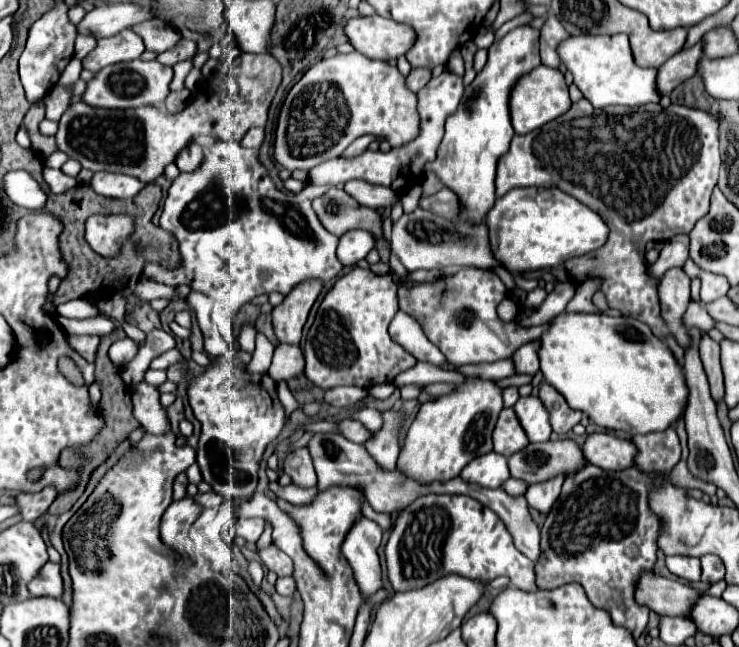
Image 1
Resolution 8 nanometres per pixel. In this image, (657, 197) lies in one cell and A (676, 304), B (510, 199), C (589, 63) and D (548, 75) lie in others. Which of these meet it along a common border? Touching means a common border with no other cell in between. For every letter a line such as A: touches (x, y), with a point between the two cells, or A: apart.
A: touches (659, 306)
B: touches (579, 201)
C: touches (618, 104)
D: touches (545, 123)

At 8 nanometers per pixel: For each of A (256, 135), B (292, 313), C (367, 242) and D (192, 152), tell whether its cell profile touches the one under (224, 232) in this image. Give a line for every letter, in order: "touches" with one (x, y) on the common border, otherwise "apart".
A: touches (247, 147)
B: touches (304, 281)
C: touches (336, 253)
D: touches (197, 166)

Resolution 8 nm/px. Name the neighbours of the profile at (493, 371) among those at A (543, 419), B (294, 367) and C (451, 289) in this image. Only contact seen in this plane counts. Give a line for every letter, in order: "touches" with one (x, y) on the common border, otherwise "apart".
A: apart
B: apart
C: touches (484, 362)

